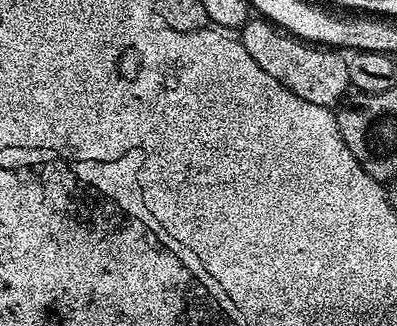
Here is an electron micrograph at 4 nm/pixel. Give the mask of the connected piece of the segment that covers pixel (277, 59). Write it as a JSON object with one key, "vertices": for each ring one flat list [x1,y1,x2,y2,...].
{"vertices":[[260,16,254,17,241,27,239,41,243,48,247,48,251,60,255,60,255,64,259,64,259,68,263,68,267,76,275,76,275,80,279,80,283,88,295,92,299,100,333,108,350,93,347,58,336,49,322,48,300,38,294,38]]}

